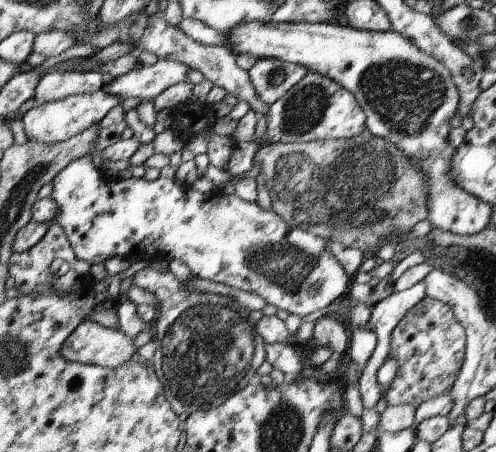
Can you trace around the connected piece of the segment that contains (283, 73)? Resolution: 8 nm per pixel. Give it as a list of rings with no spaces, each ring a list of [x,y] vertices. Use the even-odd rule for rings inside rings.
[[[271,58],[257,60],[247,72],[257,100],[263,102],[265,106],[275,104],[305,74],[307,74],[307,68],[301,68],[299,64],[279,62]]]

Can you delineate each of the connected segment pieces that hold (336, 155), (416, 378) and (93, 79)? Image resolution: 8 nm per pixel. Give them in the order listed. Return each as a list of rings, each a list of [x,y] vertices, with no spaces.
[[[367,128],[349,140],[313,140],[311,144],[269,144],[255,152],[253,162],[259,164],[259,174],[271,196],[273,212],[287,222],[289,228],[305,230],[325,242],[337,242],[343,248],[357,248],[365,256],[377,256],[383,234],[397,228],[409,232],[417,222],[427,218],[425,176],[415,160],[407,160],[403,152],[383,140],[375,138]]]
[[[423,298],[393,328],[387,358],[395,358],[397,372],[389,390],[381,392],[381,398],[385,398],[387,406],[411,404],[417,408],[421,402],[433,400],[433,396],[451,392],[465,358],[465,330],[447,304]]]
[[[51,70],[47,72],[33,94],[35,106],[45,104],[45,102],[55,102],[63,100],[67,96],[75,94],[91,94],[95,90],[103,88],[103,74],[99,72],[57,72]]]

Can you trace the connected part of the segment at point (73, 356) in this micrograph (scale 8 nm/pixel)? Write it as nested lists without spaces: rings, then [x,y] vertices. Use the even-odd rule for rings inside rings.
[[[83,320],[59,348],[59,354],[69,362],[109,370],[129,362],[135,352],[133,340],[121,330],[109,330],[89,320]]]

